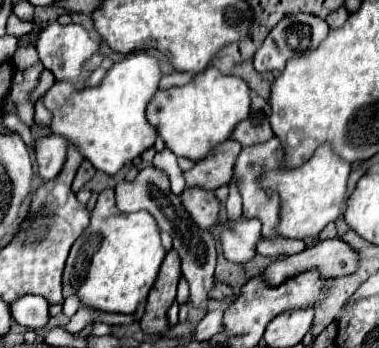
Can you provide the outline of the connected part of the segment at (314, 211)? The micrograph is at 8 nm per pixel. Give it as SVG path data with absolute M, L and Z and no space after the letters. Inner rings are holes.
M322 144L314 156L298 168L278 168L262 176L266 192L280 194L280 226L278 234L284 238L316 238L330 222L334 222L346 204L346 188L352 164L342 160L330 144Z

